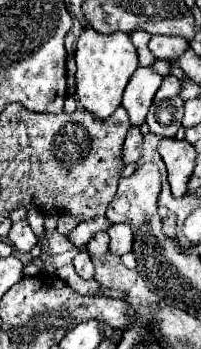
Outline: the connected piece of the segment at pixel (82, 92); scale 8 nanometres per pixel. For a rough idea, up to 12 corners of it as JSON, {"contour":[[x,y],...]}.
{"contour":[[84,27],[76,41],[76,97],[108,119],[138,69],[126,33]]}

